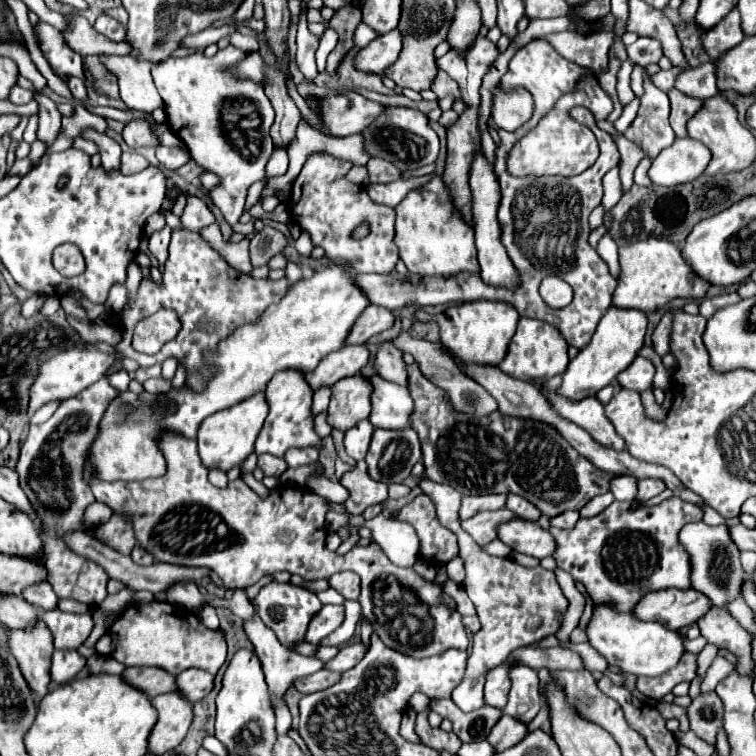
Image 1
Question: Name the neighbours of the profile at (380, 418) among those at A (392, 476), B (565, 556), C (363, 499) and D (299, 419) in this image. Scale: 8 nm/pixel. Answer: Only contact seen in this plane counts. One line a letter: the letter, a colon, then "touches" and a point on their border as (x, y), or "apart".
A: touches (393, 429)
B: apart
C: apart
D: apart

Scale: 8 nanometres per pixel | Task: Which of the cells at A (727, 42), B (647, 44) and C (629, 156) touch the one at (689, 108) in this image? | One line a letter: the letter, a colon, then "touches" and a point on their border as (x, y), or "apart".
A: apart
B: apart
C: apart

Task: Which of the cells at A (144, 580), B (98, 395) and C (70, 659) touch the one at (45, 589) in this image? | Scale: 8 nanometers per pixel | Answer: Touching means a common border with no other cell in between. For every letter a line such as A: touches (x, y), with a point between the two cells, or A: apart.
A: apart
B: touches (52, 588)
C: apart

